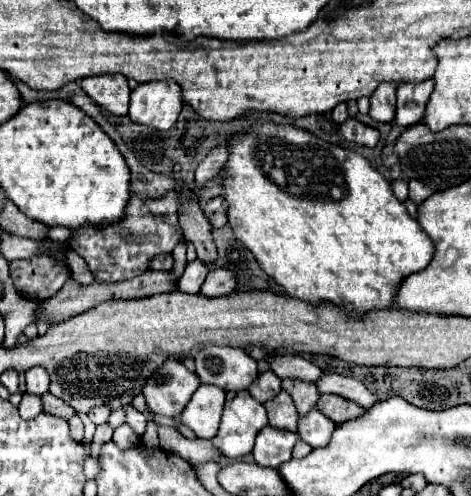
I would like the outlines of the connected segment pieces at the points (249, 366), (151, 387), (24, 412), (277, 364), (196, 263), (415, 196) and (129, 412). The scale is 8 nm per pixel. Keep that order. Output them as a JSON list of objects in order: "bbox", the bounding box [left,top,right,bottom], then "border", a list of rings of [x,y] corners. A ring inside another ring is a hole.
[{"bbox":[195,348,259,392],"border":[[[205,348],[195,358],[197,376],[203,384],[213,384],[225,392],[243,392],[259,376],[257,362],[239,348]]]},{"bbox":[143,360,201,418],"border":[[[169,360],[161,372],[147,380],[143,396],[151,412],[173,418],[185,410],[199,384],[201,382],[193,372],[189,372],[183,364],[177,364],[177,360]]]},{"bbox":[19,394,41,420],"border":[[[27,394],[21,404],[19,404],[19,414],[23,416],[23,420],[31,420],[35,418],[37,414],[41,414],[41,398],[39,396],[33,396],[33,394]]]},{"bbox":[269,356,323,384],"border":[[[269,356],[271,370],[281,380],[301,380],[317,384],[323,378],[323,370],[301,356]]]},{"bbox":[179,258,209,294],"border":[[[199,258],[193,260],[193,262],[189,262],[189,264],[185,266],[183,276],[179,278],[179,290],[189,292],[189,294],[199,292],[201,284],[203,284],[203,280],[205,280],[205,276],[207,276],[207,272],[209,272],[207,264],[201,262]]]},{"bbox":[409,180,433,204],"border":[[[409,180],[409,198],[415,202],[415,204],[421,204],[425,198],[429,198],[433,192],[421,184],[419,180]]]},{"bbox":[125,406,147,436],"border":[[[129,406],[129,408],[125,408],[125,418],[127,418],[125,422],[135,430],[137,436],[141,436],[145,432],[145,424],[147,424],[145,414],[141,414],[139,410],[135,410],[133,406]]]}]

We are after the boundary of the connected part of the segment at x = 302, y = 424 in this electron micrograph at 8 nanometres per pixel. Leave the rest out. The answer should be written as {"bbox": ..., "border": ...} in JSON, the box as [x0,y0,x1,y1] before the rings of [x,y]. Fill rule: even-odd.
{"bbox":[297,408,337,448],"border":[[[313,408],[313,412],[309,412],[309,416],[305,416],[305,420],[299,418],[297,434],[311,448],[321,448],[321,446],[329,444],[335,428],[337,426],[325,414],[321,414],[317,408]]]}

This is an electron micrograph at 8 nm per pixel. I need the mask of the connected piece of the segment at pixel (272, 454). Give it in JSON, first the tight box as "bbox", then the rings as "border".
{"bbox":[253,426,297,468],"border":[[[265,426],[257,434],[255,448],[253,448],[253,458],[259,466],[279,468],[283,462],[291,460],[291,450],[293,450],[295,442],[297,442],[295,432]]]}

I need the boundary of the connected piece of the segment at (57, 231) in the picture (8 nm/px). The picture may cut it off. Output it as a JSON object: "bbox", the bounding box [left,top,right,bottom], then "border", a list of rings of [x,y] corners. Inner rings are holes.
{"bbox":[47,228,73,244],"border":[[[49,228],[49,234],[47,234],[51,240],[59,240],[63,244],[67,244],[69,240],[73,240],[73,234],[69,228]]]}

